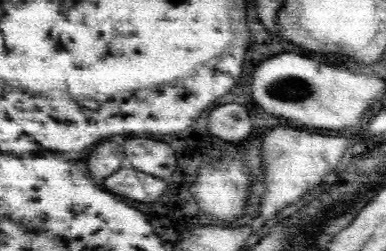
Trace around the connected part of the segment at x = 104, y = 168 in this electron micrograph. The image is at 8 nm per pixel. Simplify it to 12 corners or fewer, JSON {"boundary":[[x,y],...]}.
{"boundary":[[115,142],[97,146],[89,160],[89,176],[107,178],[126,158]]}

